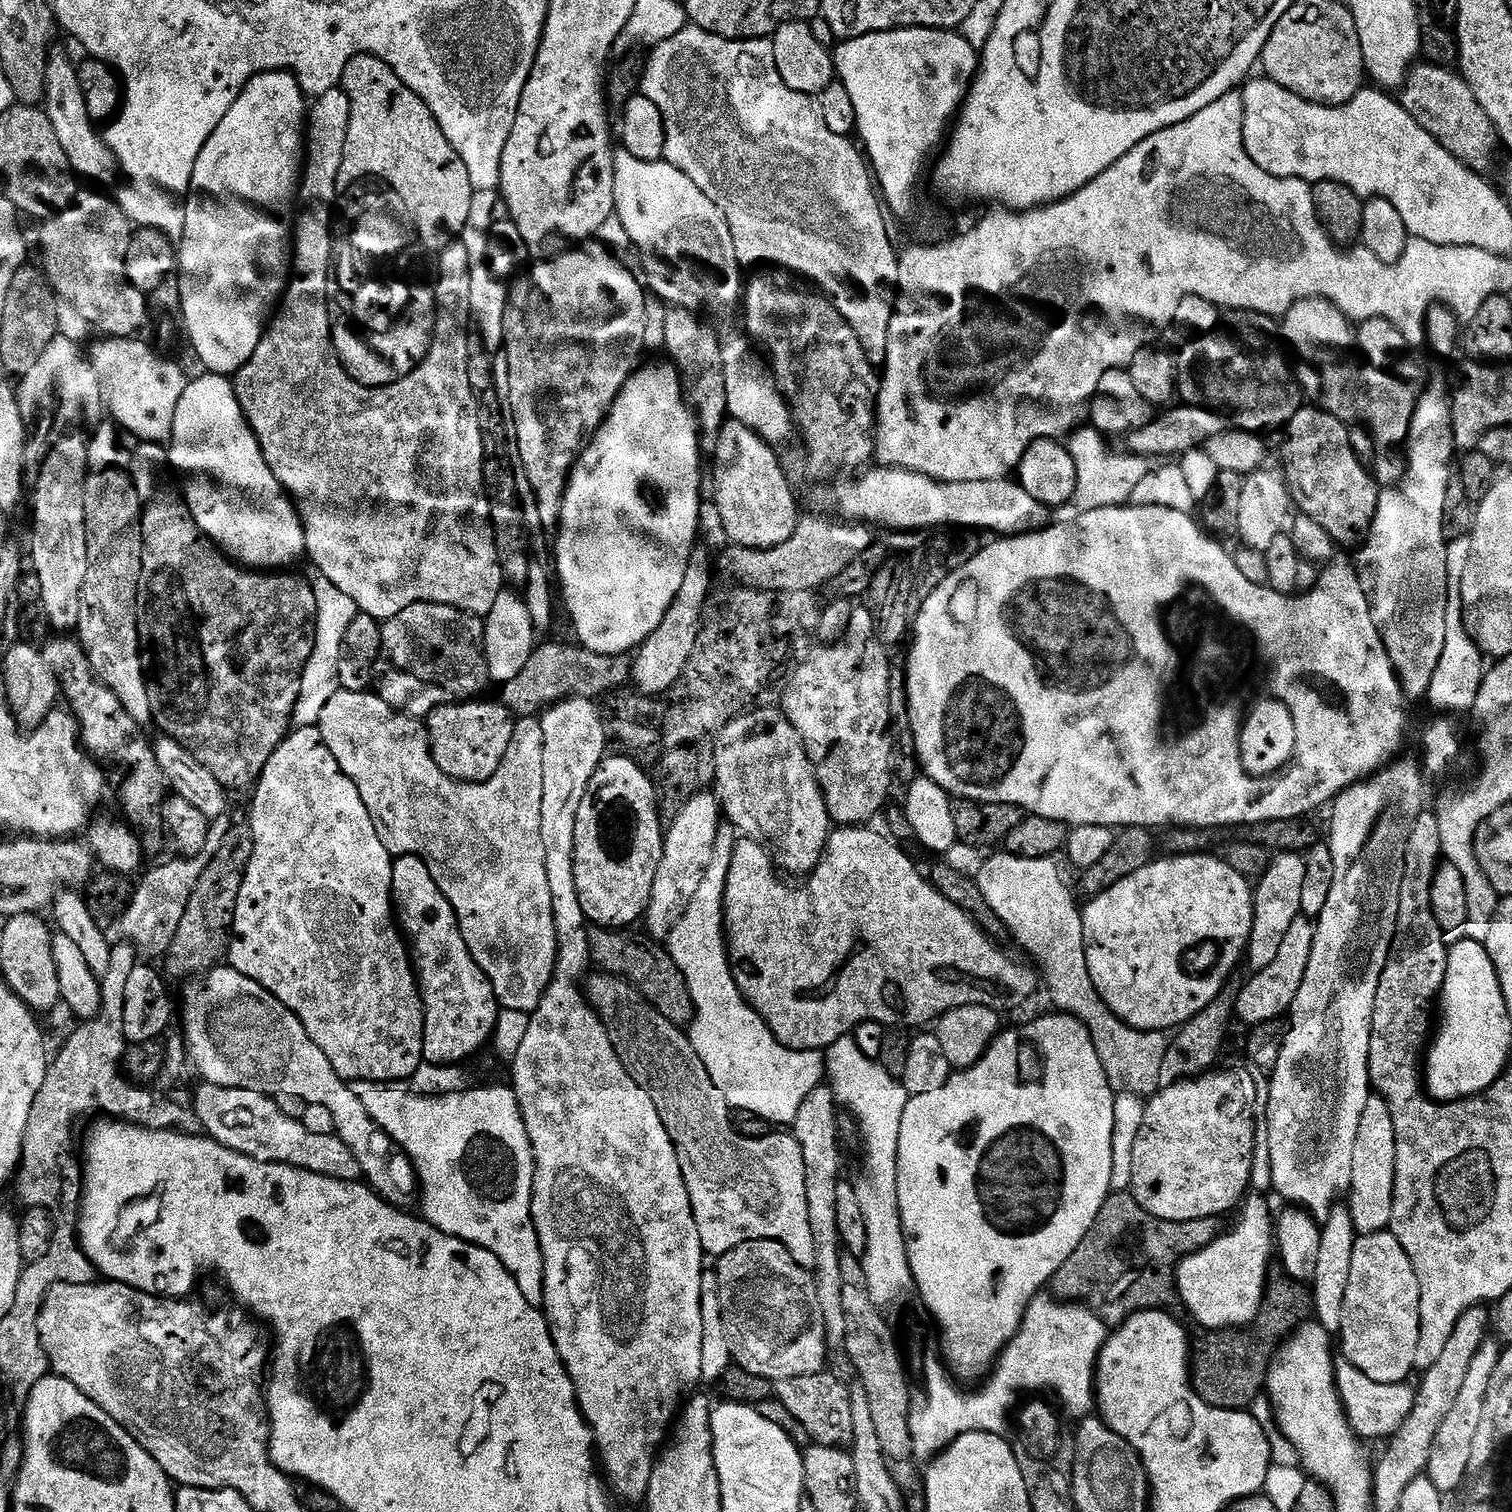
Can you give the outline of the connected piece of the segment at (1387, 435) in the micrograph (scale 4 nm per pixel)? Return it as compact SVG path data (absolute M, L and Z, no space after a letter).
M1307 362L1308 364L1304 364L1301 366L1301 368L1297 367L1295 369L1296 374L1296 380L1300 384L1300 390L1304 393L1305 397L1312 398L1312 396L1316 396L1316 400L1314 400L1315 407L1318 407L1322 409L1323 412L1329 412L1331 416L1334 418L1338 418L1339 420L1347 422L1349 425L1363 425L1364 428L1369 430L1374 442L1375 442L1375 448L1376 448L1376 456L1374 458L1374 464L1372 467L1372 476L1373 479L1376 480L1378 484L1380 484L1381 487L1391 487L1399 483L1401 477L1404 476L1404 470L1406 467L1405 459L1402 457L1401 451L1400 454L1398 452L1398 447L1400 449L1403 447L1403 444L1405 441L1407 441L1408 438L1408 426L1410 422L1412 421L1412 414L1414 410L1416 409L1416 401L1418 399L1418 390L1423 389L1426 384L1426 379L1424 380L1424 372L1422 369L1419 368L1416 364L1404 364L1400 368L1400 373L1395 376L1394 373L1388 372L1392 370L1385 370L1383 367L1377 366L1375 364L1370 364L1367 362L1359 362L1360 364L1332 364L1333 362L1328 362L1323 365L1324 368L1319 372L1317 365L1312 362Z

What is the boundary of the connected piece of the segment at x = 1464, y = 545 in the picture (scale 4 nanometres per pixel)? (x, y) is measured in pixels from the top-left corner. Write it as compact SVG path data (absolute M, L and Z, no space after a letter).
M1461 534L1448 540L1448 601L1446 602L1446 644L1442 646L1442 658L1438 658L1438 670L1434 670L1434 678L1430 682L1430 690L1426 697L1437 708L1437 713L1468 712L1476 704L1480 696L1480 687L1484 684L1484 663L1486 657L1479 646L1472 640L1466 613L1462 602L1462 570L1466 570L1466 562L1470 558L1471 535Z

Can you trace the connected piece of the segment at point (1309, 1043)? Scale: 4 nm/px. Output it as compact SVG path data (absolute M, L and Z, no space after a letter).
M1401 758L1393 759L1391 762L1385 763L1384 767L1379 772L1372 773L1371 776L1357 781L1356 784L1351 784L1349 788L1344 789L1330 805L1332 811L1332 833L1326 836L1326 843L1330 846L1330 850L1334 854L1334 886L1330 886L1330 898L1326 898L1326 906L1322 906L1322 914L1315 921L1314 927L1316 933L1314 934L1314 946L1310 950L1310 962L1306 966L1306 974L1302 978L1302 986L1298 986L1298 994L1294 998L1292 1007L1290 1009L1290 1017L1292 1021L1289 1022L1288 1028L1286 1024L1286 1031L1284 1032L1284 1045L1282 1046L1282 1054L1278 1054L1278 1066L1270 1073L1270 1080L1272 1085L1268 1088L1268 1137L1266 1143L1270 1150L1270 1170L1272 1171L1272 1187L1275 1194L1281 1196L1284 1200L1289 1200L1289 1205L1299 1206L1301 1209L1307 1210L1317 1221L1324 1222L1329 1219L1330 1213L1337 1207L1340 1195L1343 1197L1345 1193L1352 1187L1352 1171L1354 1170L1354 1141L1358 1139L1358 1122L1362 1122L1362 1110L1366 1110L1366 1102L1370 1095L1370 1081L1368 1078L1368 1063L1370 1062L1370 1030L1372 1029L1372 1019L1374 1018L1374 998L1378 998L1378 982L1382 978L1382 970L1388 961L1388 955L1392 949L1392 940L1396 937L1396 923L1398 922L1398 898L1400 897L1400 887L1402 886L1402 878L1404 877L1404 855L1408 849L1408 839L1412 833L1412 825L1416 823L1421 812L1425 811L1426 804L1424 804L1424 780L1426 781L1426 773L1419 763L1416 764L1412 760L1400 760Z

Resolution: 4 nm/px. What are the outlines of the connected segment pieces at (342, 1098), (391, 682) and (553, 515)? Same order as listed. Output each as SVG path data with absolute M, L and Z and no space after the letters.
M230 966L213 967L211 970L205 971L203 973L203 975L201 975L199 978L189 979L187 981L187 983L185 983L185 984L188 984L188 985L186 985L184 988L184 1029L182 1029L182 1035L183 1035L184 1039L187 1041L187 1055L190 1057L191 1063L192 1064L193 1064L193 1062L196 1063L197 1070L200 1071L202 1075L204 1075L203 1079L205 1081L207 1081L207 1083L221 1084L222 1087L224 1087L224 1088L255 1088L257 1092L265 1093L273 1098L275 1098L275 1096L277 1096L278 1093L280 1093L280 1092L282 1094L294 1094L294 1098L302 1098L304 1100L305 1104L307 1104L309 1106L317 1104L318 1106L322 1106L326 1110L330 1110L330 1114L334 1118L334 1126L336 1127L335 1135L340 1137L341 1142L344 1145L346 1145L348 1147L348 1149L350 1149L350 1151L353 1152L354 1155L356 1155L357 1160L360 1161L360 1171L362 1173L363 1179L365 1181L367 1181L367 1183L370 1185L372 1191L375 1192L376 1195L379 1196L380 1199L384 1201L384 1203L392 1205L393 1208L398 1208L398 1209L404 1210L404 1209L407 1209L407 1207L406 1207L407 1204L412 1204L414 1202L417 1203L417 1200L418 1200L418 1196L417 1196L418 1181L416 1178L416 1170L415 1170L415 1168L412 1167L411 1160L409 1160L408 1157L403 1154L396 1154L396 1157L394 1157L393 1160L391 1160L391 1158L388 1157L388 1155L390 1155L391 1152L394 1152L394 1145L393 1145L392 1141L389 1140L388 1135L381 1128L379 1128L378 1125L375 1124L375 1122L373 1122L373 1120L370 1118L370 1114L366 1114L366 1106L363 1104L363 1102L360 1101L359 1095L357 1095L357 1093L355 1091L352 1093L351 1090L348 1089L348 1088L351 1088L349 1081L343 1080L339 1076L339 1074L336 1073L336 1071L334 1070L334 1066L330 1062L330 1058L326 1058L326 1054L324 1053L324 1051L322 1051L320 1049L320 1047L318 1047L316 1045L316 1043L314 1043L312 1041L312 1039L310 1038L310 1034L306 1034L306 1026L302 1026L302 1022L300 1021L300 1019L298 1019L295 1016L295 1014L292 1011L290 1011L289 1008L287 1008L283 1002L281 1002L279 1000L279 998L277 998L274 994L270 994L270 990L266 990L258 982L254 982L250 978L246 978L242 974L238 974L238 970L234 970Z
M414 602L410 606L406 606L406 610L394 614L394 618L383 621L380 633L382 634L380 656L372 668L374 692L375 695L381 696L391 708L396 708L399 712L405 712L406 715L413 718L426 718L432 711L440 708L443 704L459 704L471 701L483 693L480 691L484 687L489 687L488 667L486 666L486 654L484 653L484 620L481 617L473 616L471 612L463 612L454 606L446 606L445 604L417 604Z
M581 242L561 252L559 256L553 256L551 260L541 260L533 263L531 265L533 268L525 276L517 275L511 281L513 284L510 284L508 288L508 305L506 306L506 322L504 323L504 347L502 349L502 357L504 356L505 362L508 363L506 408L507 411L508 408L512 411L512 424L516 427L514 452L518 457L518 464L522 469L523 479L534 494L534 502L538 506L540 528L543 531L548 531L549 534L555 533L560 527L564 491L568 488L568 478L572 474L572 467L580 459L580 453L588 447L589 442L592 441L593 436L600 429L600 425L603 424L608 416L612 404L618 398L622 386L626 386L628 377L632 375L634 369L641 363L640 351L644 348L644 335L648 332L648 304L644 301L646 288L638 279L638 276L638 281L636 281L635 274L626 265L628 264L618 257L615 252L612 252L607 245L601 242Z

